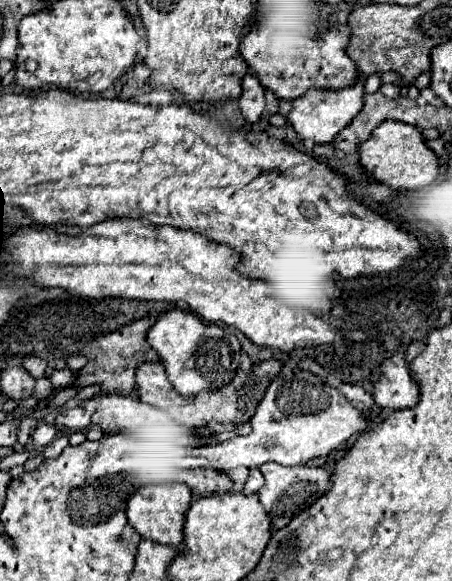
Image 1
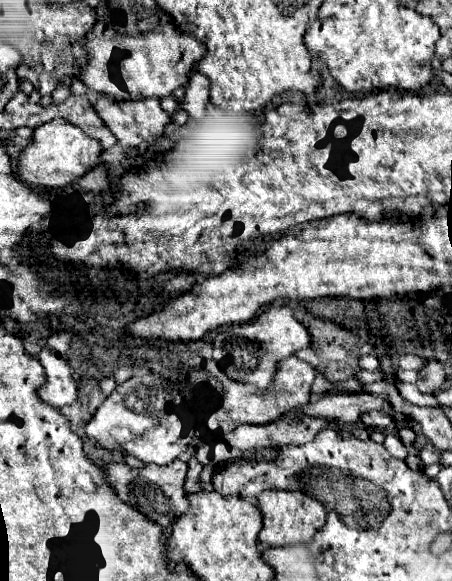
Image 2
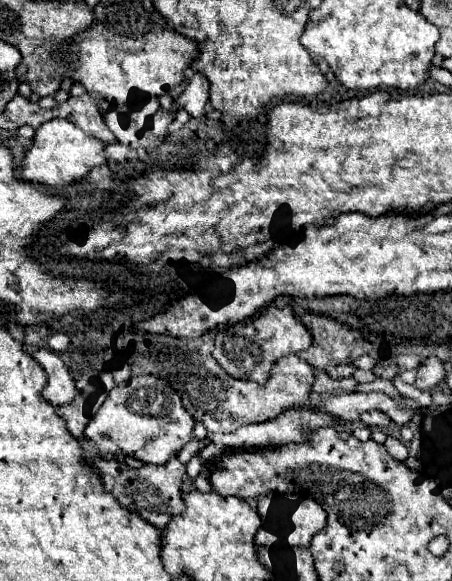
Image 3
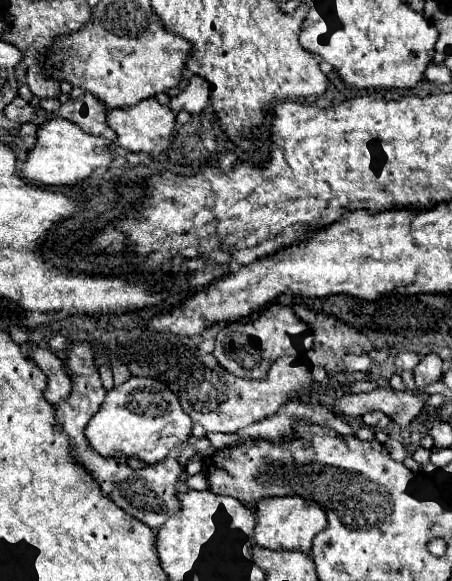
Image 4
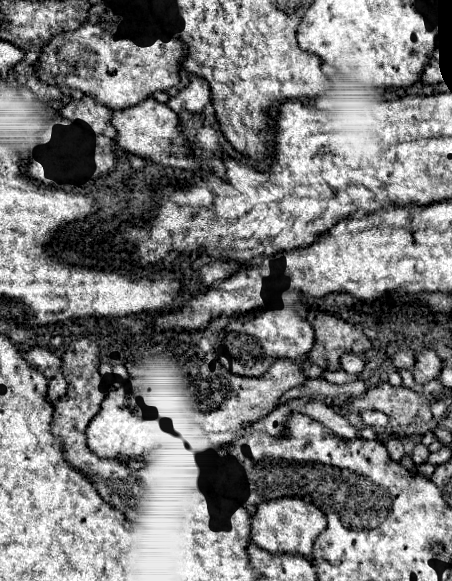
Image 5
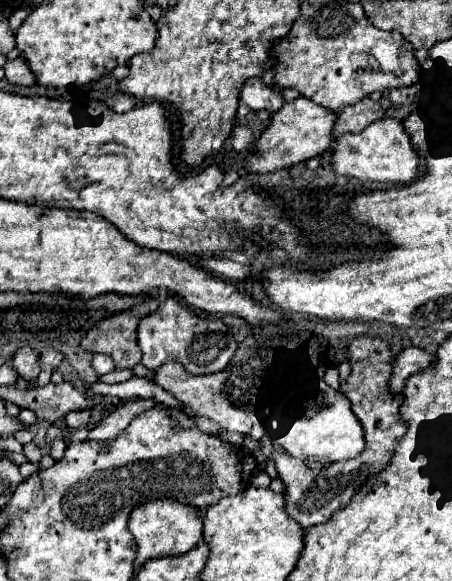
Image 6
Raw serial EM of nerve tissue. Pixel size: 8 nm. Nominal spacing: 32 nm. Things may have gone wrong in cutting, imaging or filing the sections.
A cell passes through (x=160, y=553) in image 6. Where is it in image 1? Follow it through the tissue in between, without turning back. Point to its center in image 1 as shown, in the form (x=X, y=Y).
(x=156, y=512)

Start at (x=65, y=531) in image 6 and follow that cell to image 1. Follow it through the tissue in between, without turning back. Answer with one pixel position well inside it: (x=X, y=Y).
(x=65, y=524)

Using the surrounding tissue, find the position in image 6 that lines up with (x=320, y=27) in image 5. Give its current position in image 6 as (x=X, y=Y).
(x=131, y=27)

